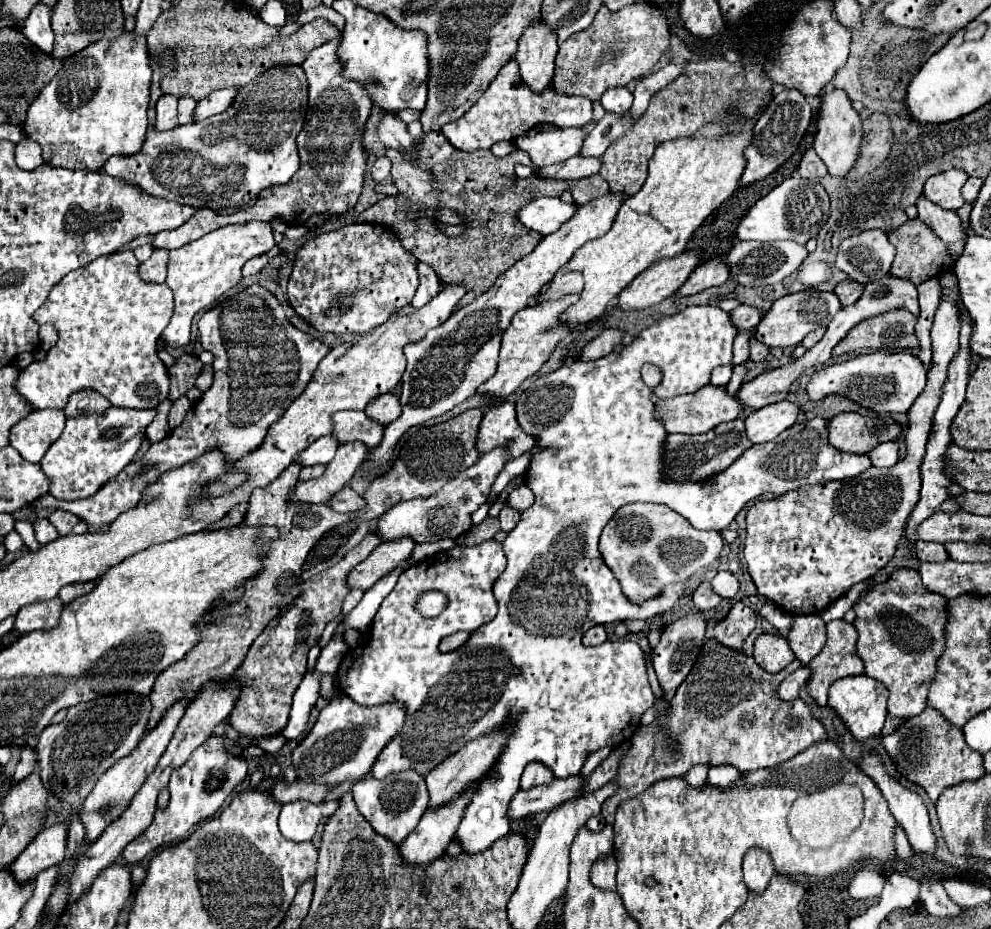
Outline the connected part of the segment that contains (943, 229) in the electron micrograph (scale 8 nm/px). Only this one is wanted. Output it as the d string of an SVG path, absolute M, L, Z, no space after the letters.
M919 197L917 209L919 209L919 219L947 245L949 255L953 257L953 269L955 269L955 263L963 255L963 247L967 239L967 231L963 229L959 215L925 201L925 197Z

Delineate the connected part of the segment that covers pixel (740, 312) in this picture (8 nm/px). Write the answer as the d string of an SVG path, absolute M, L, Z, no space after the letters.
M739 305L739 307L735 307L735 309L729 313L729 317L731 317L731 323L733 323L733 327L737 329L737 333L743 333L743 331L755 329L757 323L761 321L763 313L761 313L759 309L755 309L755 307Z

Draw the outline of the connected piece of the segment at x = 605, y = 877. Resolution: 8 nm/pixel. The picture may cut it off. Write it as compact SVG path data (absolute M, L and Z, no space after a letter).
M613 853L599 857L591 867L591 883L601 891L617 891L615 887L617 859Z

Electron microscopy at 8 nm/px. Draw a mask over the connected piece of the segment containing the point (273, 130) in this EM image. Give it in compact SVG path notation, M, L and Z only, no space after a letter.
M165 49L157 57L149 59L153 69L152 84L150 88L150 102L147 112L148 129L147 139L143 143L143 149L137 155L131 155L129 159L113 157L109 163L105 163L105 173L111 177L117 177L129 185L139 187L143 193L161 197L167 201L177 201L189 207L243 207L249 205L265 187L271 185L283 185L287 183L293 173L299 169L299 155L295 137L299 135L303 127L303 117L307 109L307 77L301 65L279 65L271 67L265 73L261 73L251 83L239 87L233 103L223 113L209 117L201 123L189 123L179 125L171 131L155 131L153 121L156 119L155 105L163 95L160 80L164 73L163 68L171 70L175 66L175 51Z

